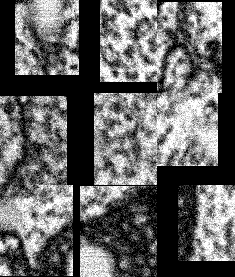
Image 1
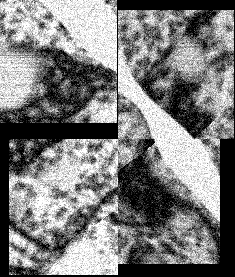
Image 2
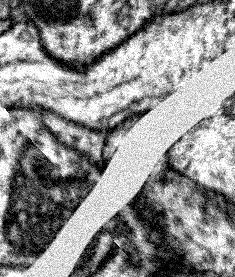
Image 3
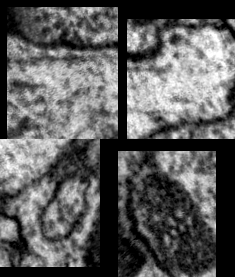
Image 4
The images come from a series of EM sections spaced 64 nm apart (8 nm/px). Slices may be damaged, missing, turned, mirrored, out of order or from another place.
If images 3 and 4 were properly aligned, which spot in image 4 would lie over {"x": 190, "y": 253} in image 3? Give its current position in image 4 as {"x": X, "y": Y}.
{"x": 90, "y": 208}

